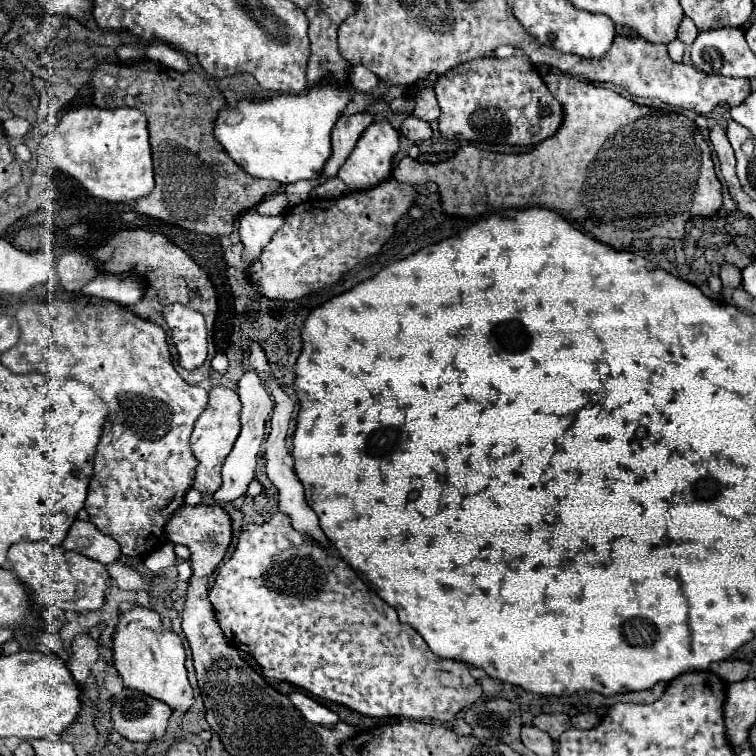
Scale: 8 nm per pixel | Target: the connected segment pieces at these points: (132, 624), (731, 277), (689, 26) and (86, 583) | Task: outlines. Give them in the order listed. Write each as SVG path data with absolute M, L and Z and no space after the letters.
M132 606L128 612L122 612L112 640L114 640L112 646L114 666L128 688L142 690L152 698L168 702L172 710L186 712L192 706L194 696L184 668L186 654L182 640L178 634L162 628L160 616L152 608Z
M722 264L720 280L726 288L738 288L742 284L742 270L732 266L732 264Z
M684 18L682 24L680 24L680 30L678 30L678 40L684 42L686 46L692 46L696 36L698 36L698 30L694 28L694 24L688 18Z
M16 542L8 550L10 570L26 584L32 600L40 606L54 606L64 612L88 612L98 610L104 604L104 592L108 588L106 566L86 558L78 552L52 546L48 542Z

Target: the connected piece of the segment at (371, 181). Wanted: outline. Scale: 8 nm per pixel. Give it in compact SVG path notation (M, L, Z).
M374 120L372 126L368 126L360 134L360 138L356 142L356 148L346 158L346 162L342 164L338 176L344 180L344 184L350 190L366 190L366 188L376 186L376 184L380 184L380 182L390 178L390 174L392 174L392 160L394 160L394 154L398 152L398 146L400 146L398 130L388 120Z

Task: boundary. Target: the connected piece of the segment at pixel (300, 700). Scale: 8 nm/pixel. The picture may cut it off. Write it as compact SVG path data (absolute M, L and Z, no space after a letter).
M292 692L288 694L290 702L304 714L304 718L308 722L314 722L314 724L322 724L322 726L328 726L332 728L334 724L338 724L338 714L332 712L330 708L326 708L324 704L320 704L318 700L302 694L302 692Z

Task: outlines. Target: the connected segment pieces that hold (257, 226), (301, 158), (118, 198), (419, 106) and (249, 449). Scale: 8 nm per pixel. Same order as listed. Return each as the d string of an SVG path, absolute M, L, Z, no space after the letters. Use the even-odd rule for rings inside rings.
M254 208L240 214L240 240L246 246L244 258L248 260L248 264L256 262L260 250L270 242L280 224L284 224L282 216L262 216Z
M324 78L304 94L282 94L266 100L242 100L236 110L242 114L238 124L228 124L222 114L216 120L216 138L236 158L248 174L256 178L292 184L298 180L320 178L326 160L332 154L330 130L344 114L348 102L356 94L352 84L340 84L334 78Z
M82 106L76 110L68 110L60 116L50 134L50 156L52 168L76 178L92 196L108 200L108 202L130 202L146 196L154 188L154 168L152 168L152 152L148 140L148 122L144 114L136 108L96 108Z
M433 90L421 91L415 99L415 110L413 114L427 122L438 120L440 116L440 108L435 98Z
M246 370L238 382L238 396L242 402L242 430L240 436L234 444L234 450L230 452L230 456L226 458L224 466L222 466L222 488L218 492L214 492L214 500L216 502L232 502L238 496L242 496L250 484L250 480L254 478L254 468L256 468L256 456L260 452L262 440L264 440L264 428L266 428L266 420L274 408L274 402L270 398L270 394L266 392L260 376L256 370Z

